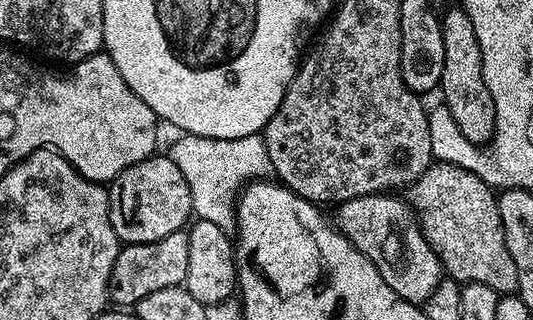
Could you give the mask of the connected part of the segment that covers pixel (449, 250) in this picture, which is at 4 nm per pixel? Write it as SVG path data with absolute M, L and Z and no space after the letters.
M437 162L429 166L427 172L423 172L423 176L419 176L419 180L408 187L407 201L412 206L417 221L421 223L421 231L425 233L426 240L436 252L442 271L448 277L462 284L487 284L487 288L495 288L499 295L512 294L517 290L515 260L511 260L511 252L507 248L494 187L488 186L483 180L479 180L479 176L462 166Z

